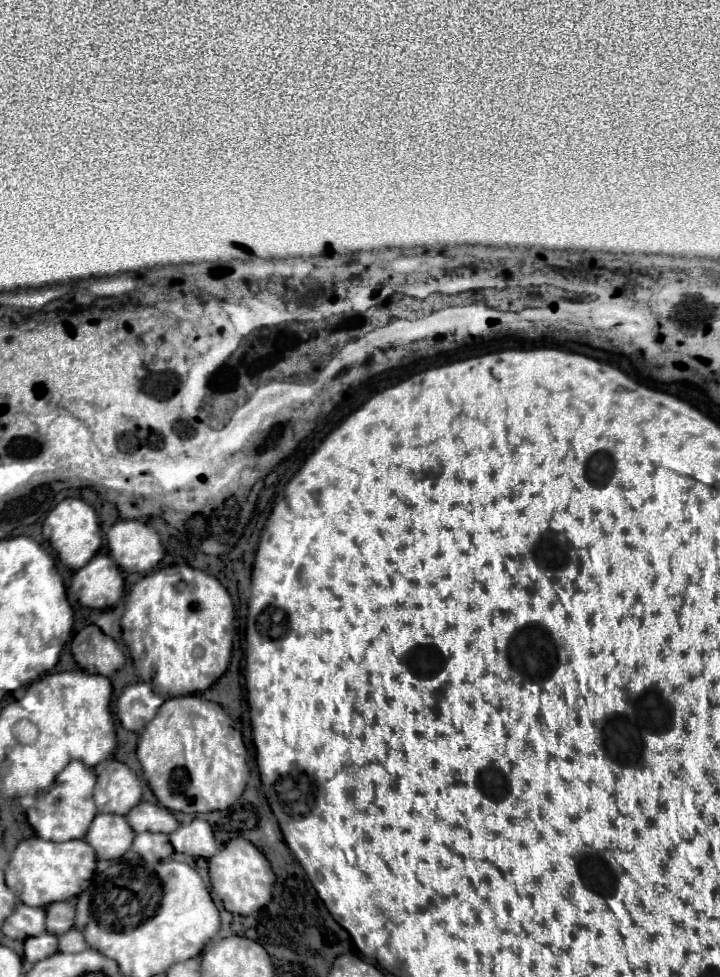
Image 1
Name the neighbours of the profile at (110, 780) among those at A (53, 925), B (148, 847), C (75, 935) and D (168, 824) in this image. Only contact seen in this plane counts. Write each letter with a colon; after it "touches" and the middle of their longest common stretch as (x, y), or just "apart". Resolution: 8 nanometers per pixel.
A: apart
B: apart
C: apart
D: touches (132, 807)

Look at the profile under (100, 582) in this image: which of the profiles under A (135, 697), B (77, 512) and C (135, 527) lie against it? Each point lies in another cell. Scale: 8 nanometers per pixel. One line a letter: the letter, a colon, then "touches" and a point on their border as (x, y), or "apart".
A: apart
B: touches (87, 562)
C: touches (115, 562)

